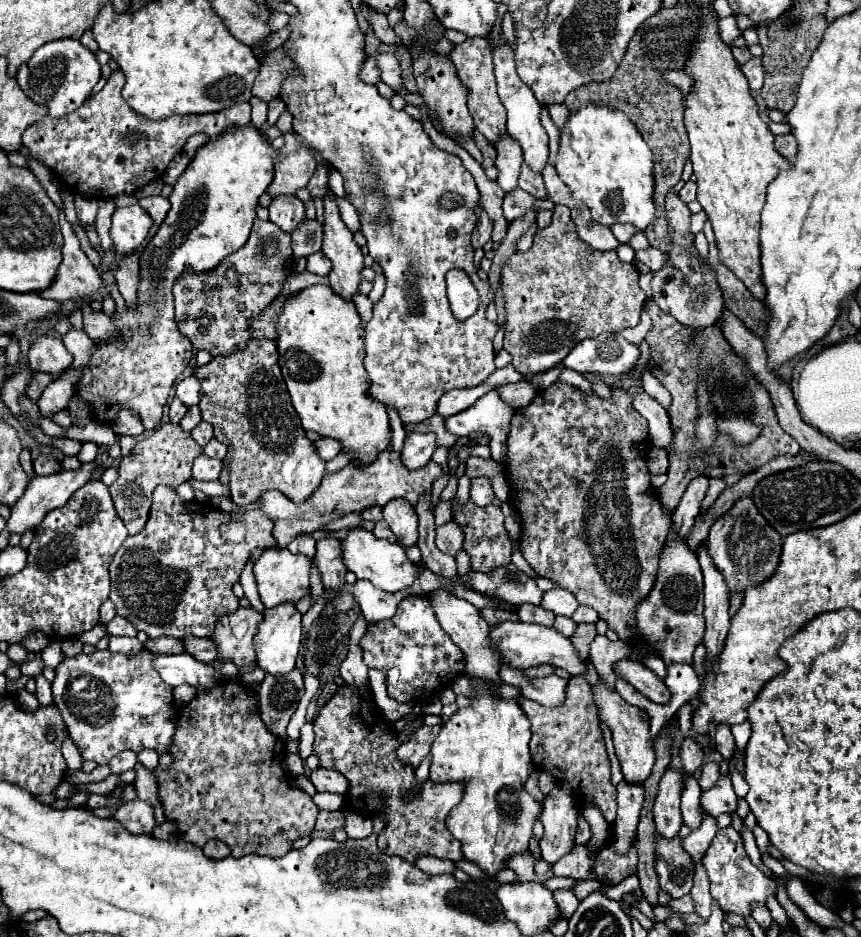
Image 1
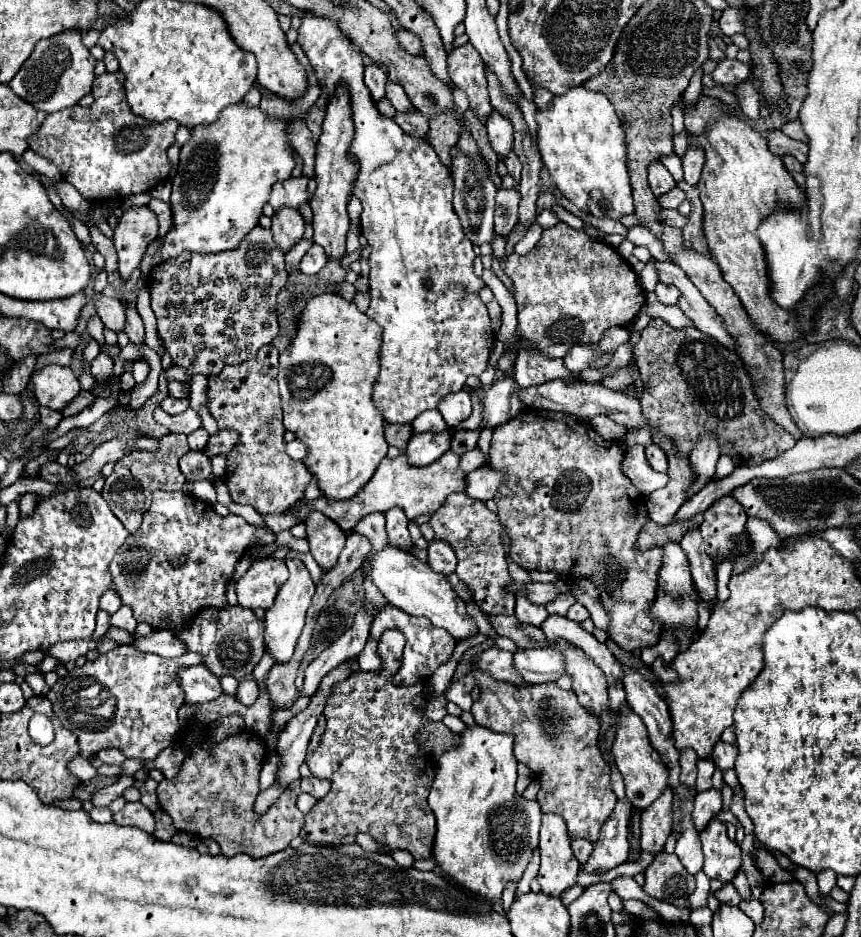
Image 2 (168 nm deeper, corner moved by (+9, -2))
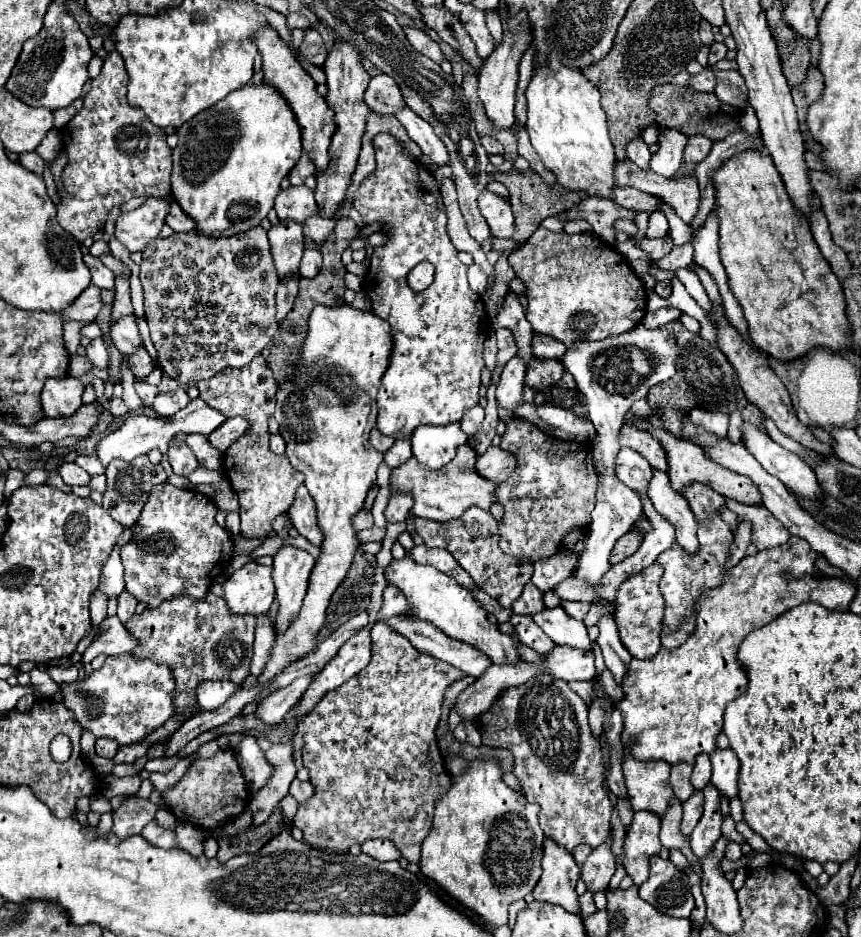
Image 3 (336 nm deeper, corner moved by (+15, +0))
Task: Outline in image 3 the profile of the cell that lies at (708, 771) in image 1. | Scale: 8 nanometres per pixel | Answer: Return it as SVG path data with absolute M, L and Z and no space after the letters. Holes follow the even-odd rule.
M701 754L701 756L697 756L697 762L695 762L695 766L693 766L691 784L693 784L697 790L703 790L703 788L709 784L709 778L711 778L709 756L707 756L707 754Z

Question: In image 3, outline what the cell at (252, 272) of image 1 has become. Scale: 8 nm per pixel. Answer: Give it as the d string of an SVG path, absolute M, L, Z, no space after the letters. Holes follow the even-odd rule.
M255 226L251 228L249 232L243 232L241 236L231 236L231 238L209 238L209 236L203 236L199 232L183 232L183 234L173 234L169 238L157 238L157 240L151 240L147 246L145 246L145 252L143 252L143 264L141 264L141 284L143 284L143 290L145 290L145 318L147 318L147 324L149 324L149 330L151 330L151 340L153 340L153 346L157 350L157 360L159 360L159 366L161 370L169 376L169 378L175 378L183 384L187 382L199 382L199 380L209 380L213 378L215 374L219 374L221 370L233 366L233 368L241 368L245 364L249 364L257 354L261 354L261 350L271 342L273 334L277 332L279 324L277 324L277 318L275 318L275 290L277 290L277 284L279 284L279 276L277 276L277 270L275 270L275 264L273 264L273 258L271 258L271 252L269 252L269 240L267 240L267 232L261 228L261 226Z

